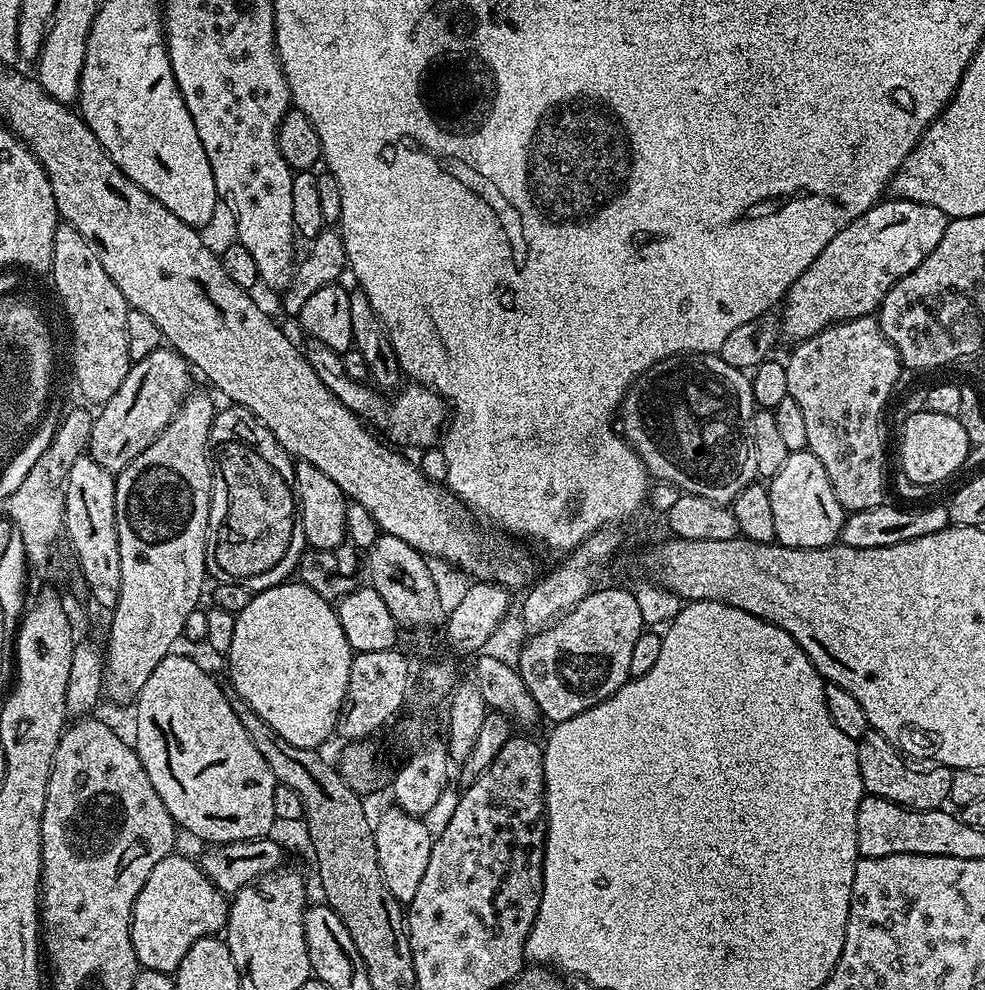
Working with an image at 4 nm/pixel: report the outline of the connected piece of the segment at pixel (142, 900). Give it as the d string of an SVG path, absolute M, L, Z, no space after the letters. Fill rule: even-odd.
M173 854L162 858L146 886L138 890L138 898L132 911L132 941L136 963L150 972L175 973L186 950L198 942L198 938L215 936L225 931L228 922L229 901L206 878L195 859Z

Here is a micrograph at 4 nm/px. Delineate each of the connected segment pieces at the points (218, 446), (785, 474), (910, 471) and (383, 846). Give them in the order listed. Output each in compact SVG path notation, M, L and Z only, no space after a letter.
M239 406L221 407L216 413L216 418L212 422L212 439L210 441L211 451L214 453L214 464L218 469L218 476L224 479L224 492L228 495L228 517L224 520L224 529L220 532L220 537L215 537L214 543L210 548L210 555L206 565L206 572L209 577L213 576L216 584L237 584L246 586L253 594L261 592L263 588L272 588L275 584L283 584L289 579L288 576L297 571L300 567L300 559L306 550L306 541L304 539L304 523L300 521L298 511L298 497L294 491L296 486L296 469L294 467L293 457L288 455L287 450L277 442L276 436L270 434L267 426L256 417L254 413Z
M789 452L782 468L767 481L766 487L774 513L775 543L791 548L825 548L839 541L846 513L838 498L834 498L834 486L830 486L830 478L826 478L826 469L822 467L822 462L818 462L818 458L814 458L812 452Z
M930 412L910 413L903 417L904 429L900 432L900 468L912 484L940 484L948 480L968 463L969 443L966 426L959 416Z
M389 806L374 824L378 866L382 870L382 878L390 894L394 894L394 898L404 906L414 898L418 885L422 883L422 874L426 874L426 862L430 862L434 832L424 823L421 817L411 816L398 807Z

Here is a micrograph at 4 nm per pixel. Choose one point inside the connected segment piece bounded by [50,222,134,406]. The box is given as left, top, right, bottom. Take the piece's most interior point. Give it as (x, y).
(96, 309)

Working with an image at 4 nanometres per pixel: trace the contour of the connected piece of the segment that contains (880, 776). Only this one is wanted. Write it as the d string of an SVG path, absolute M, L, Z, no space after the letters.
M869 730L863 738L857 743L858 766L862 774L862 782L867 795L881 796L895 804L901 804L903 808L913 808L919 812L925 812L931 808L940 808L949 799L951 794L951 778L953 769L943 766L924 766L919 772L916 768L911 768L909 761L895 748L885 736L875 730Z

